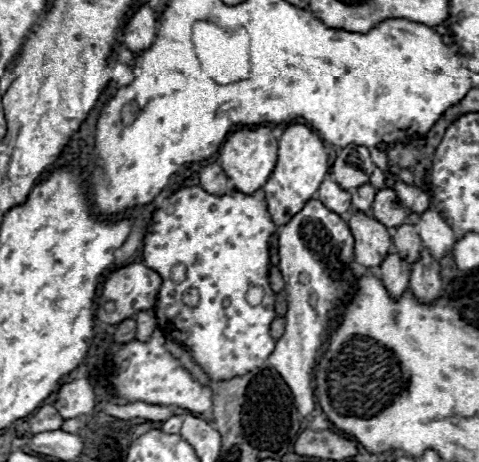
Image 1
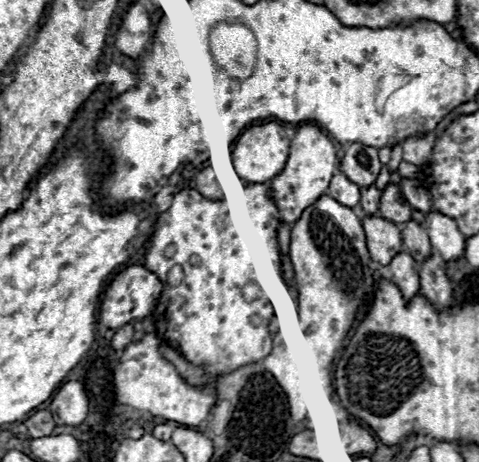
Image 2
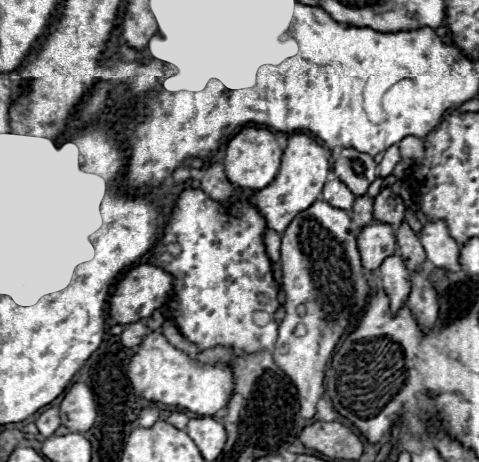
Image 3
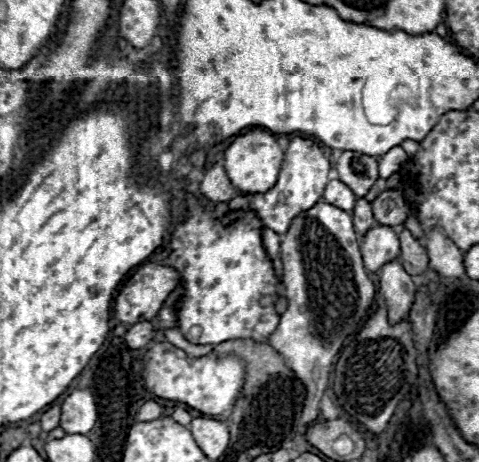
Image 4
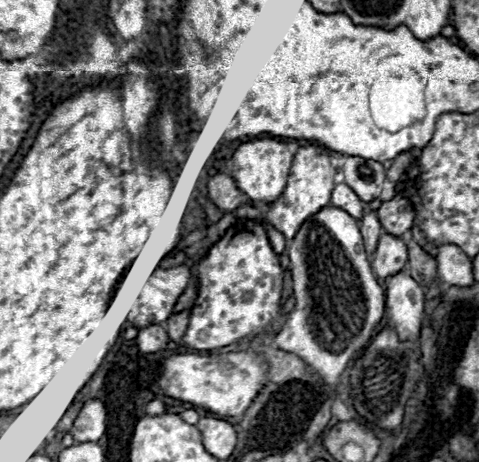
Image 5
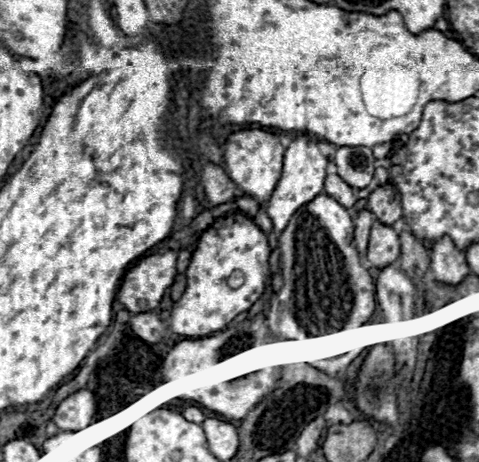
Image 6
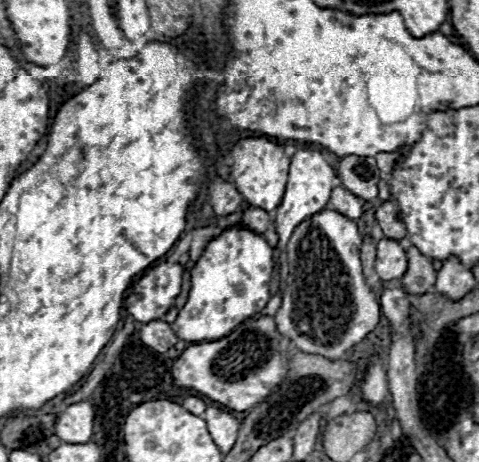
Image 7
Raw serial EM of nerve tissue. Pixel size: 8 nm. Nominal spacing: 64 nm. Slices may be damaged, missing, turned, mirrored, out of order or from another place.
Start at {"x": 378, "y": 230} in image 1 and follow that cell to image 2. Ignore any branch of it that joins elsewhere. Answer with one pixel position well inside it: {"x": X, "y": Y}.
{"x": 384, "y": 238}

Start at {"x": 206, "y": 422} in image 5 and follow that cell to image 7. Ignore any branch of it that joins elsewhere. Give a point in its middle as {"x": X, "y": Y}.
{"x": 223, "y": 428}

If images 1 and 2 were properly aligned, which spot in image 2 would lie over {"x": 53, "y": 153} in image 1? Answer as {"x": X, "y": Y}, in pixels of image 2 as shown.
{"x": 45, "y": 158}

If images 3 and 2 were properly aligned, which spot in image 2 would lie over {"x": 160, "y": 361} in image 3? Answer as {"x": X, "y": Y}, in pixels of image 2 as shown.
{"x": 151, "y": 368}

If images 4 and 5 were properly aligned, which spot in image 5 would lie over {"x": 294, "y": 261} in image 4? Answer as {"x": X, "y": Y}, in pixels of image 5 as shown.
{"x": 301, "y": 266}

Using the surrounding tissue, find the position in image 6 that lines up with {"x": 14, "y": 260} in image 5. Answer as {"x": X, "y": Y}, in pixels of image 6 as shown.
{"x": 13, "y": 253}

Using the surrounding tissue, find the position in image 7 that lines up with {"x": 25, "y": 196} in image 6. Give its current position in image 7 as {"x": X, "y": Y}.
{"x": 28, "y": 203}

